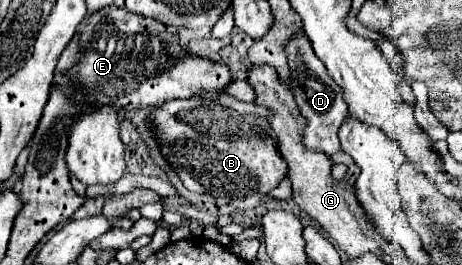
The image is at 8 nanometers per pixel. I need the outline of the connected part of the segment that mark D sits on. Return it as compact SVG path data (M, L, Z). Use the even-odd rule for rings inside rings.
M296 34L286 46L286 54L288 54L290 70L292 70L290 90L300 108L300 114L308 120L308 126L304 130L304 144L306 144L306 148L320 150L320 152L326 152L332 156L334 152L340 150L338 128L344 122L344 118L348 116L346 102L342 98L342 88L326 74L326 66L322 66L318 56L314 56L314 50L312 50L306 34Z

